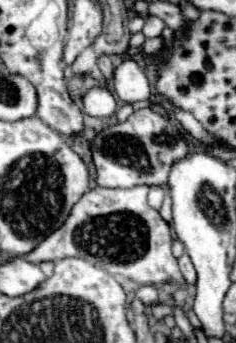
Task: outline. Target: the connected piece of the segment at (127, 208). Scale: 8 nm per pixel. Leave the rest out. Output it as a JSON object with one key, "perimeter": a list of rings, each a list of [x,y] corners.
{"perimeter":[[[133,186],[125,190],[93,188],[81,196],[73,206],[69,218],[57,228],[35,252],[27,254],[25,260],[43,262],[59,260],[63,256],[85,258],[95,266],[101,266],[109,274],[125,276],[137,284],[161,284],[167,282],[167,274],[179,270],[177,260],[171,254],[171,226],[161,214],[147,202],[149,186]]]}

